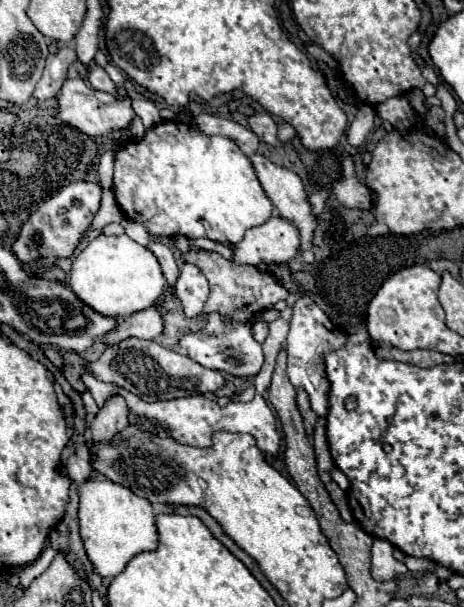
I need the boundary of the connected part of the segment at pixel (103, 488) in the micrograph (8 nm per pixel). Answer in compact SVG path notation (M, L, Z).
M94 478L78 484L78 498L80 538L86 556L100 578L118 576L126 568L130 558L134 558L140 552L156 548L158 534L154 526L152 504L148 500L136 498L132 490L116 486L114 482L108 482L104 478Z

